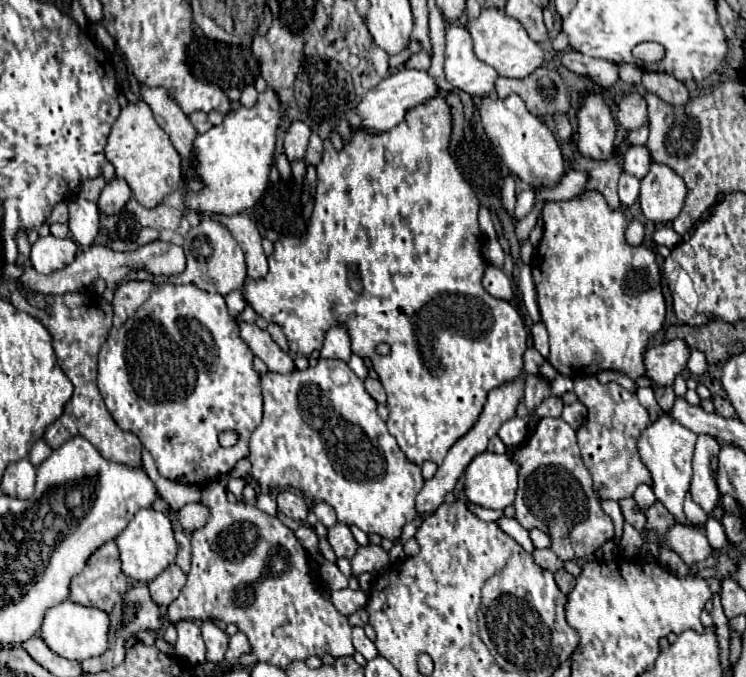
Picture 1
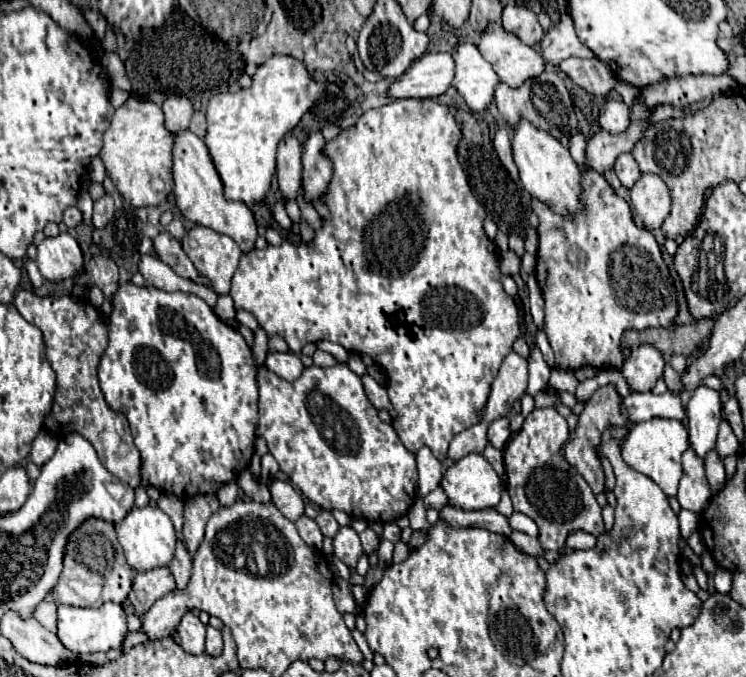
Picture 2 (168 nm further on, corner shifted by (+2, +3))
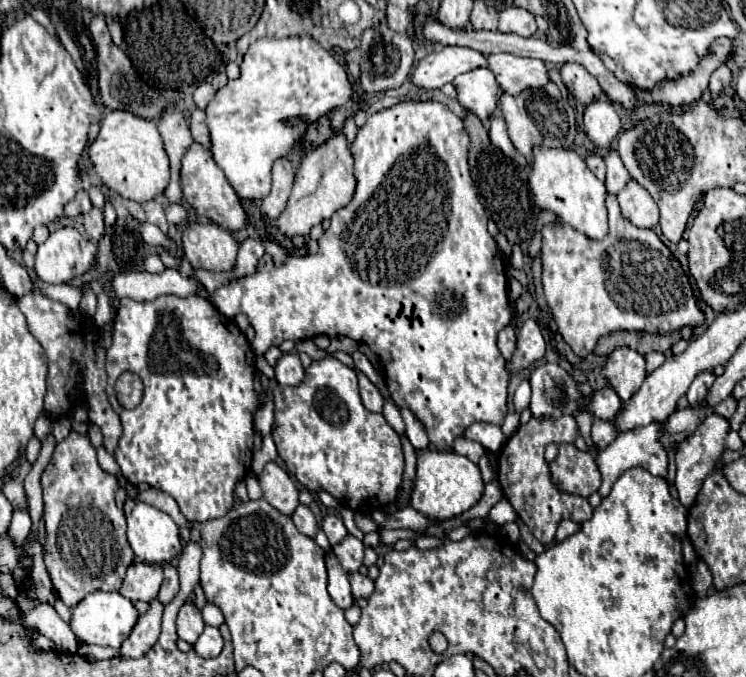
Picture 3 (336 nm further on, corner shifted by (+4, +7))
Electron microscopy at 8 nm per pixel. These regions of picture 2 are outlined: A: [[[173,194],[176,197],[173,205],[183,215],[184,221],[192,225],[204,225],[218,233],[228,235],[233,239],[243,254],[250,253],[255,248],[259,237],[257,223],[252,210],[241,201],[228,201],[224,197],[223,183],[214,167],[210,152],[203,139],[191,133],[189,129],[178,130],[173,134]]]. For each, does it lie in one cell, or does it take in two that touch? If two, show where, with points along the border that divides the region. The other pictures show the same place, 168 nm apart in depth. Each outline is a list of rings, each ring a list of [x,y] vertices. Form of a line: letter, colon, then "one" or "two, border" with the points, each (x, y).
A: one

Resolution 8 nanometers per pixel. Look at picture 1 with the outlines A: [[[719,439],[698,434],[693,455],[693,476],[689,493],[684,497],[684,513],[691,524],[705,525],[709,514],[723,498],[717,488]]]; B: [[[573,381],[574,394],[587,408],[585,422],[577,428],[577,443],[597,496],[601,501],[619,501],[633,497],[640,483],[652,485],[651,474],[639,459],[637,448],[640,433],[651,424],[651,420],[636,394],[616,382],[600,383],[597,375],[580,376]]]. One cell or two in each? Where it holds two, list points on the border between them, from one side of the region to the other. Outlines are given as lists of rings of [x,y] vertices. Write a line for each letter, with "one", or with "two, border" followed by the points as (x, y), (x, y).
A: two, border (689, 492), (691, 497), (708, 514)
B: one

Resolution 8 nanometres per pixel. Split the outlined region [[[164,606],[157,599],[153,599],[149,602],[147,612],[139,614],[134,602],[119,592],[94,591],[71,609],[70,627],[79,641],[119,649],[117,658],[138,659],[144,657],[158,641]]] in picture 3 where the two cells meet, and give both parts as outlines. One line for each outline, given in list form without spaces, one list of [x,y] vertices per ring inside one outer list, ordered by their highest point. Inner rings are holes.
[[[94,591],[84,597],[74,609],[71,609],[70,627],[75,638],[92,645],[100,645],[119,649],[139,619],[139,611],[134,602],[126,599],[119,592]]]
[[[157,599],[149,602],[147,612],[139,614],[138,622],[132,628],[130,636],[120,645],[117,658],[138,659],[152,649],[161,633],[164,606]]]

